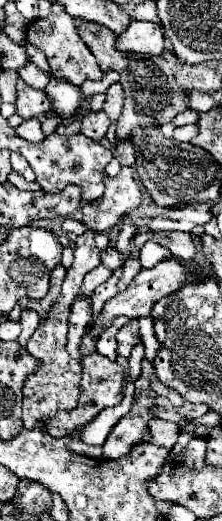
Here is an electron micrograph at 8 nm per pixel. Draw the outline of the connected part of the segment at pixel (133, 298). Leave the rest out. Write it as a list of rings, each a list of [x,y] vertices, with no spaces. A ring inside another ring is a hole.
[[[176,259],[160,261],[160,263],[154,265],[152,269],[140,269],[140,273],[132,279],[132,283],[130,283],[122,293],[118,293],[116,297],[112,297],[110,301],[106,301],[106,305],[104,305],[104,309],[100,311],[98,319],[94,321],[94,325],[90,325],[90,327],[86,329],[86,335],[82,337],[82,343],[80,343],[80,349],[78,349],[78,351],[80,351],[80,357],[84,359],[86,355],[96,353],[96,339],[100,337],[100,333],[102,333],[110,323],[114,323],[114,319],[118,319],[118,317],[150,315],[152,305],[154,305],[158,299],[162,299],[162,297],[166,297],[166,295],[170,295],[172,291],[178,291],[178,289],[182,287],[182,283],[184,283],[186,277],[188,277],[188,271],[190,271],[190,273],[196,273],[196,275],[206,275],[206,271],[200,271],[200,269],[192,271],[192,269],[182,267],[182,263],[178,263]]]

